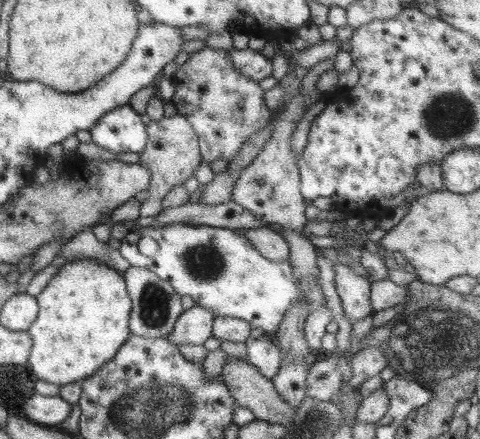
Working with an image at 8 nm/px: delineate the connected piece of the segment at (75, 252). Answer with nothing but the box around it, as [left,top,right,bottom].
[57,227,131,272]

